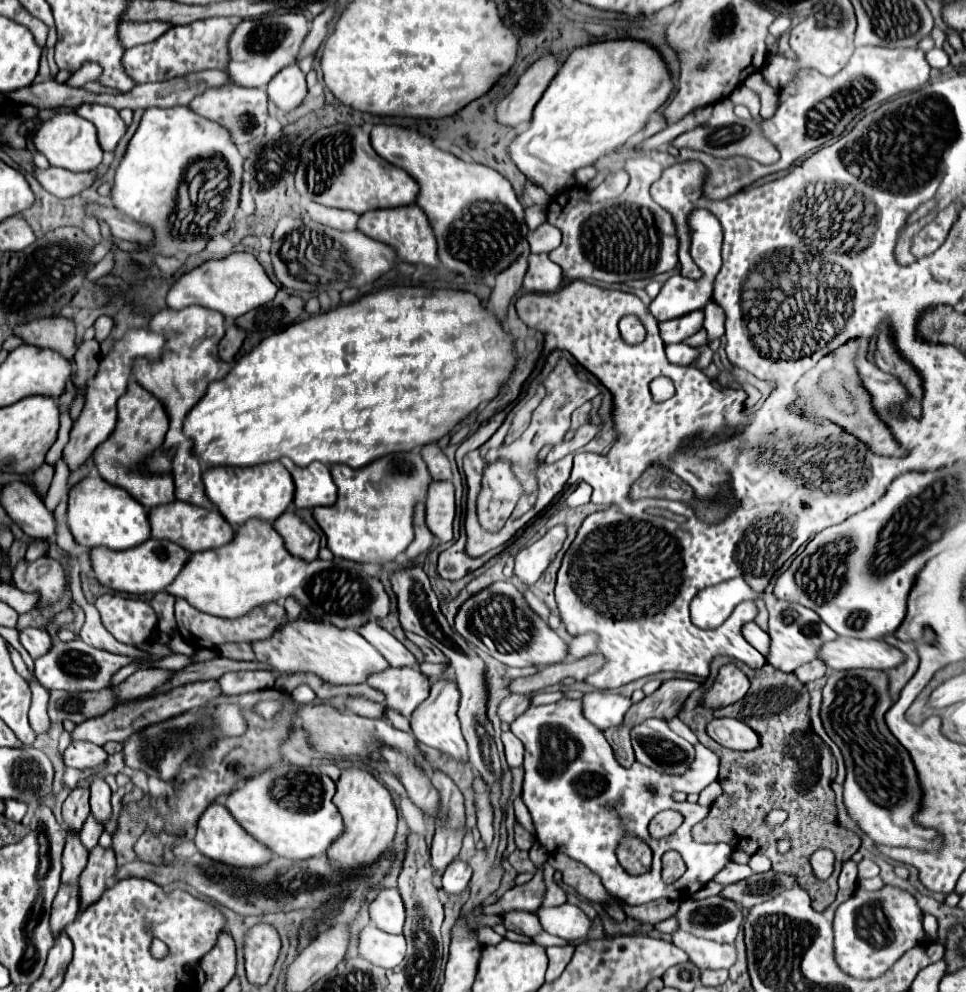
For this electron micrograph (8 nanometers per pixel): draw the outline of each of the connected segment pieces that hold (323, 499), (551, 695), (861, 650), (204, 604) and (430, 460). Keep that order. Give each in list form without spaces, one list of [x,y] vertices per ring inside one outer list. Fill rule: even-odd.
[[[281,458],[281,464],[289,470],[295,482],[295,498],[293,504],[297,508],[313,508],[313,506],[331,506],[337,498],[337,486],[333,484],[329,466],[321,466],[321,462],[313,462],[313,466],[293,466],[289,458]]]
[[[559,690],[559,692],[537,692],[533,694],[533,700],[531,704],[539,706],[539,704],[553,704],[553,702],[559,702],[561,698],[565,698],[565,694]]]
[[[837,638],[833,642],[823,644],[819,650],[819,658],[833,670],[889,670],[905,662],[905,654],[893,646],[887,646],[883,640],[857,638]]]
[[[249,522],[249,526],[241,526],[235,532],[231,544],[193,554],[189,566],[181,570],[177,582],[167,592],[219,618],[241,618],[257,606],[283,602],[291,596],[309,610],[311,618],[353,630],[359,630],[369,620],[385,618],[391,612],[391,598],[381,580],[365,574],[363,564],[319,558],[307,562],[295,558],[269,522]]]
[[[435,442],[423,446],[421,454],[423,454],[423,460],[425,460],[425,464],[427,464],[433,480],[451,480],[453,478],[451,464],[449,464],[445,452]]]

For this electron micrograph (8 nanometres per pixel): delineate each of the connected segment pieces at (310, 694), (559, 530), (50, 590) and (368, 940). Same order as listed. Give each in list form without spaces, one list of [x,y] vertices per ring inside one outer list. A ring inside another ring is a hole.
[[[299,684],[299,686],[291,692],[291,696],[293,696],[293,700],[297,700],[299,704],[309,704],[309,702],[315,700],[315,692],[313,692],[307,684]]]
[[[553,526],[541,540],[523,548],[515,558],[515,576],[525,584],[533,586],[545,568],[553,562],[565,542],[565,526]]]
[[[45,556],[31,564],[20,560],[13,579],[17,588],[23,592],[39,592],[41,604],[53,604],[65,590],[65,574],[59,562]]]
[[[373,924],[365,926],[359,934],[359,954],[375,966],[395,968],[403,962],[407,942],[403,936],[393,936],[377,930]]]

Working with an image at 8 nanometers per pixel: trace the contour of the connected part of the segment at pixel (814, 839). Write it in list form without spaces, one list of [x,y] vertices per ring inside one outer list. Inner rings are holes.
[[[743,662],[737,666],[749,676],[751,688],[743,700],[729,704],[725,708],[713,710],[703,706],[703,696],[689,698],[685,702],[685,710],[681,720],[695,730],[697,738],[703,746],[713,750],[721,758],[719,782],[723,786],[723,794],[711,804],[709,816],[693,828],[693,838],[697,842],[729,842],[731,830],[737,834],[737,848],[749,854],[765,854],[773,862],[773,870],[793,874],[799,880],[799,886],[805,888],[813,900],[815,910],[825,910],[837,894],[837,878],[841,872],[841,864],[849,860],[861,846],[859,834],[837,824],[837,806],[835,792],[831,790],[831,782],[837,776],[837,762],[829,746],[813,732],[809,718],[809,690],[799,682],[795,674],[785,674],[775,670],[771,664],[765,664],[759,670],[747,668]],[[713,718],[739,718],[747,722],[759,736],[759,746],[749,752],[737,752],[725,748],[709,738],[707,724]],[[749,762],[759,764],[761,774],[753,776],[747,772]],[[771,810],[785,810],[789,818],[781,826],[767,826],[765,818]],[[789,838],[793,848],[787,854],[777,852],[777,840]],[[829,848],[835,854],[835,872],[827,880],[819,880],[813,874],[809,858],[821,850]]]

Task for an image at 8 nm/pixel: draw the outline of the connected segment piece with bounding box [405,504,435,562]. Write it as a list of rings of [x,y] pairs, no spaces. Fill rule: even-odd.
[[[417,504],[417,508],[415,508],[413,526],[415,526],[415,542],[409,544],[409,550],[405,552],[411,562],[415,562],[421,554],[427,554],[435,542],[435,536],[431,534],[431,530],[425,524],[425,506],[423,504]]]

